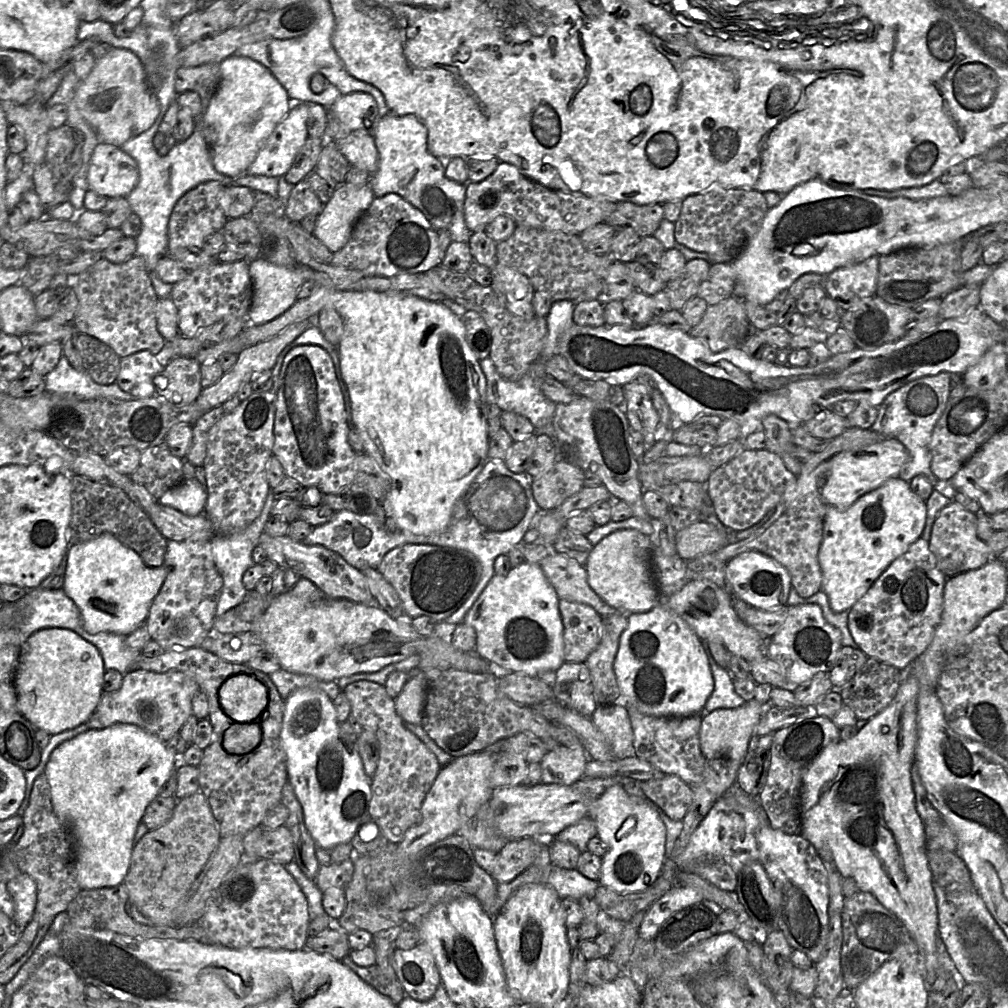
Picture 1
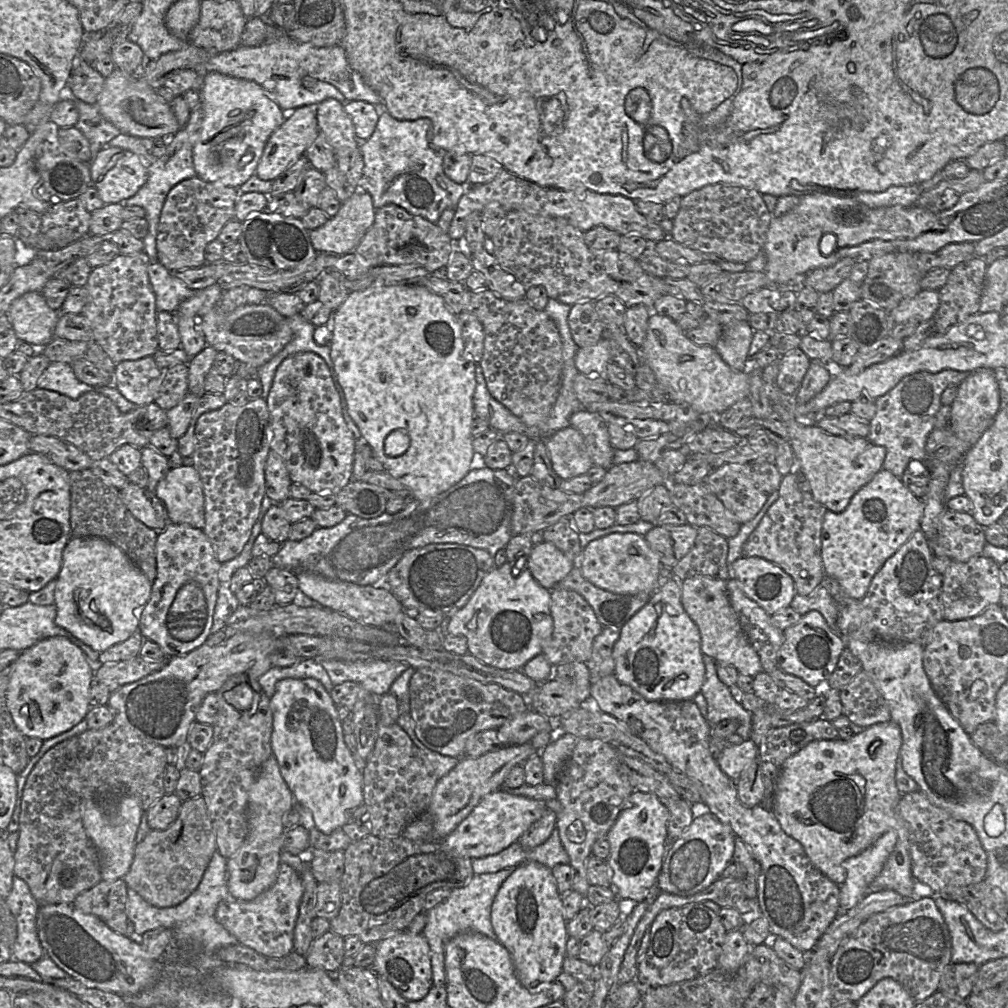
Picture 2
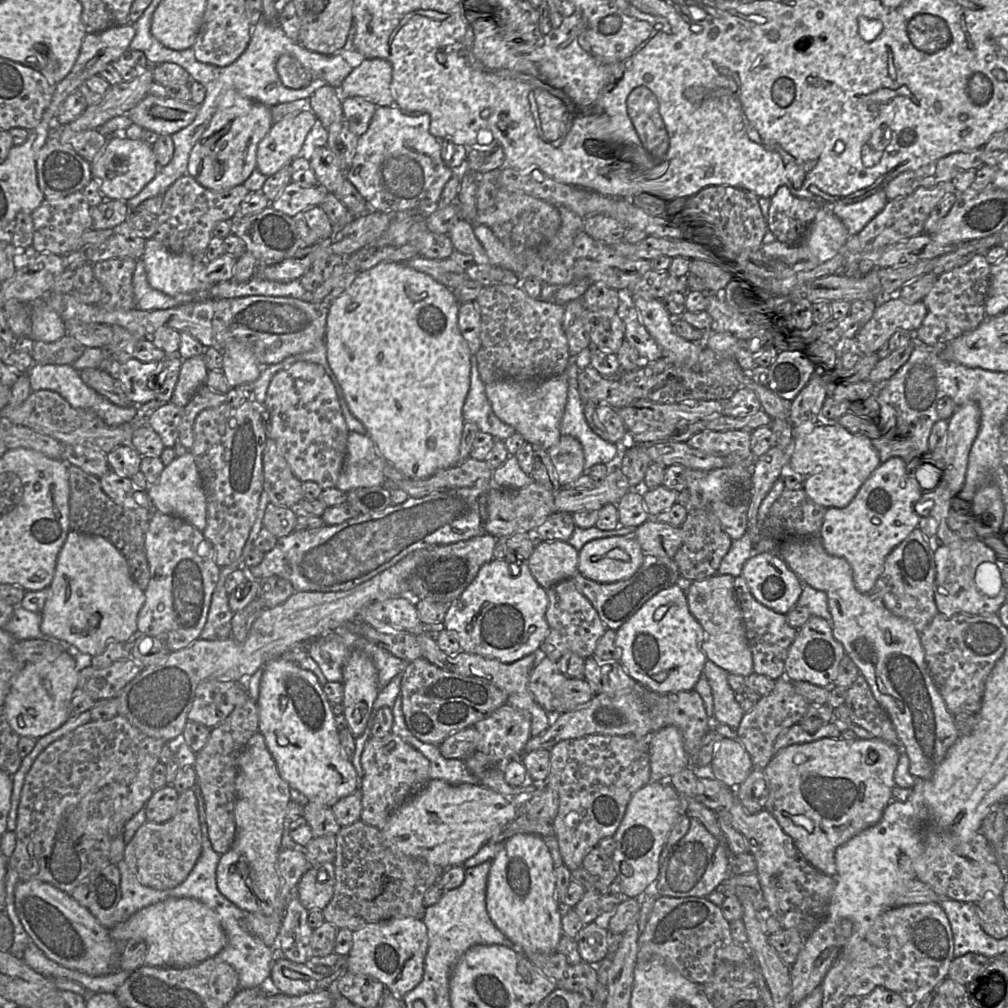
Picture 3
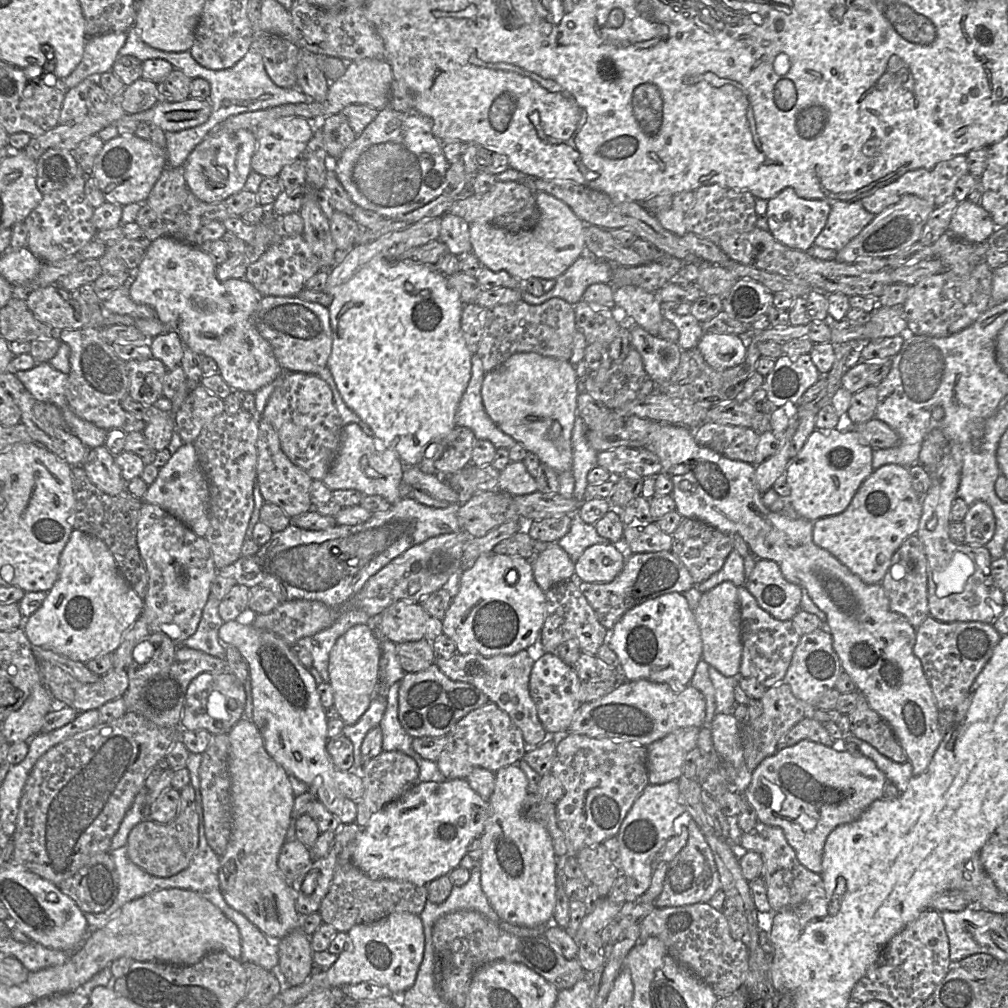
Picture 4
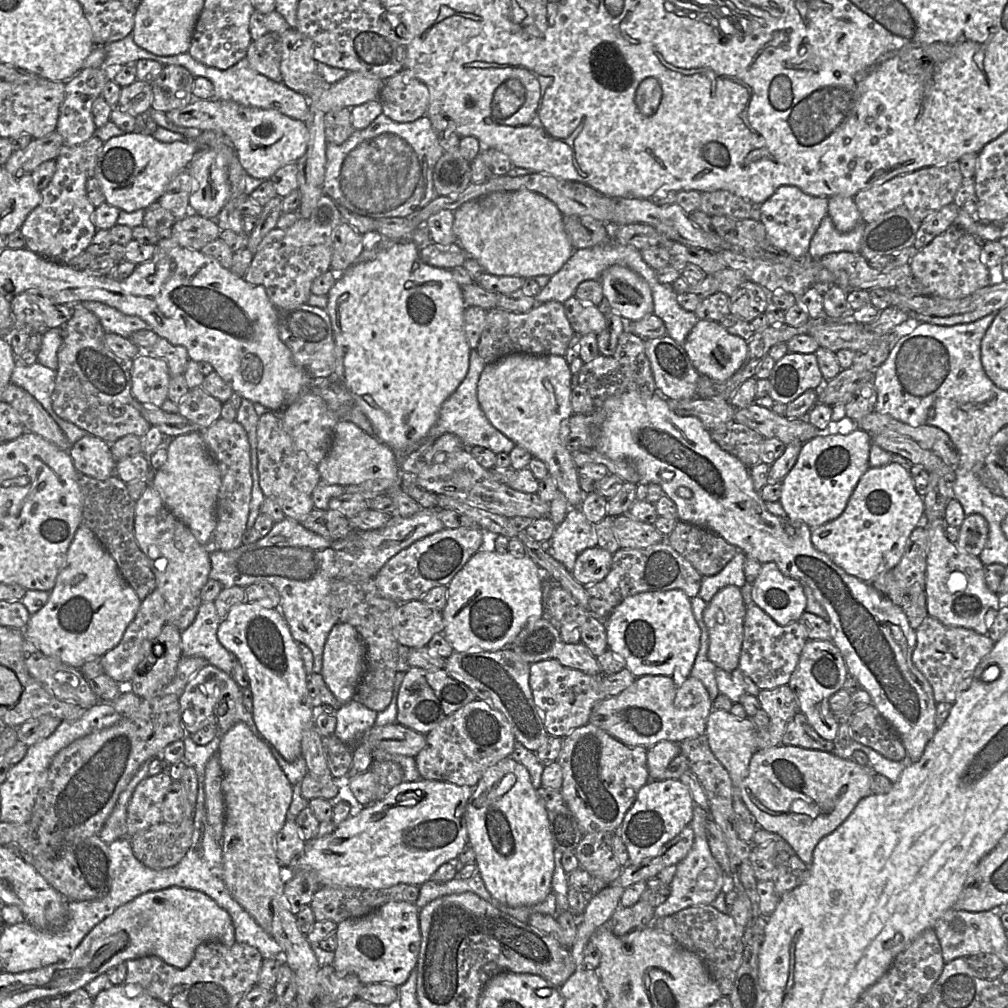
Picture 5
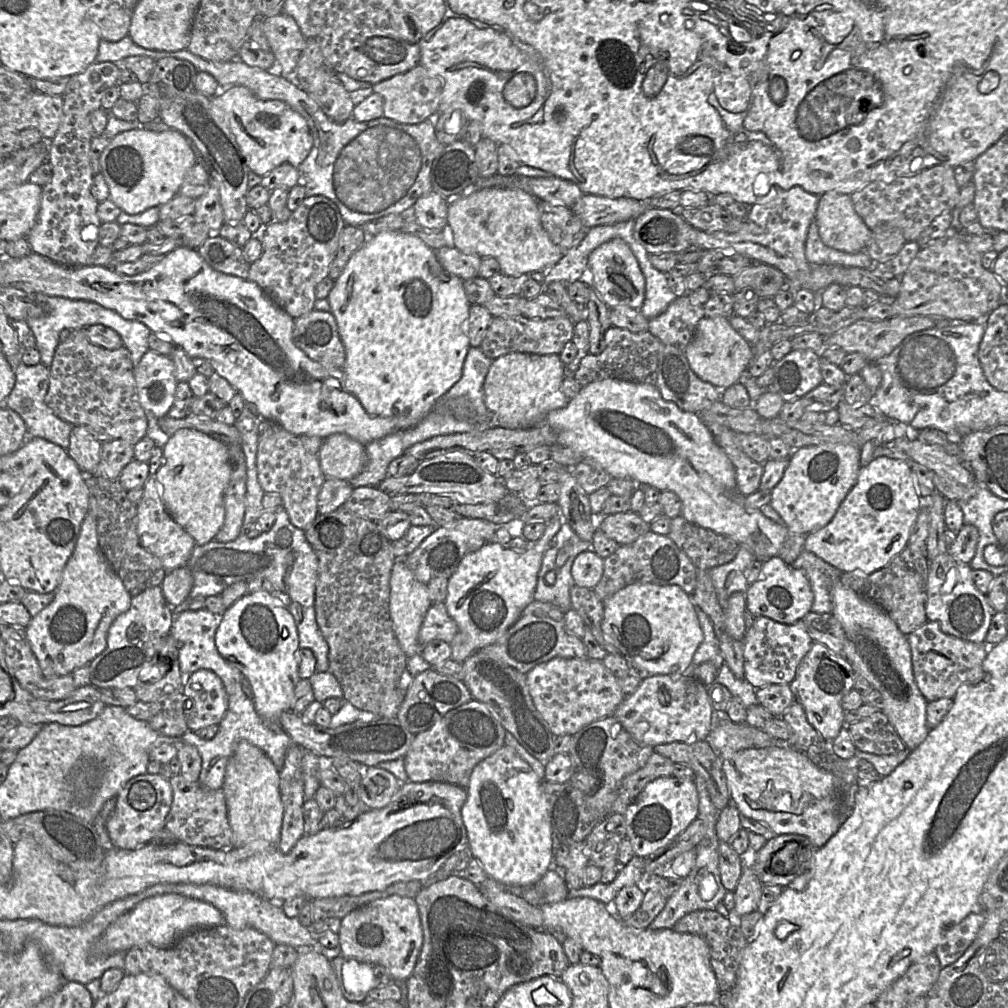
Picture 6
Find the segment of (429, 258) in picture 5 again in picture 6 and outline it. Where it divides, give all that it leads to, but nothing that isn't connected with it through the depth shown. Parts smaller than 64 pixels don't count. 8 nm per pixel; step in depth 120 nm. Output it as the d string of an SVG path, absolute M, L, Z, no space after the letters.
M446 245L434 251L437 261L447 272L458 276L463 281L478 277L481 257L465 254L452 245Z

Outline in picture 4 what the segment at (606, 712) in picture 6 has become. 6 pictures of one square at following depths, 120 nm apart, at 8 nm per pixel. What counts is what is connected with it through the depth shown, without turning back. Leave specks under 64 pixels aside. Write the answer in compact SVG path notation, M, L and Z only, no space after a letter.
M544 653L534 661L529 679L529 693L548 735L557 739L568 733L573 715L581 705L578 699L581 683L572 666L564 663L556 653Z

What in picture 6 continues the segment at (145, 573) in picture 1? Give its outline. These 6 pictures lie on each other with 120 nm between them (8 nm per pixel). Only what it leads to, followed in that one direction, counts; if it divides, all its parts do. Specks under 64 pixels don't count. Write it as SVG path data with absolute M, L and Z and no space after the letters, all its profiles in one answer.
M88 512L54 592L54 599L32 617L25 628L32 651L47 677L71 674L101 654L106 648L107 634L113 621L131 604L132 596L99 546L96 527L95 516Z

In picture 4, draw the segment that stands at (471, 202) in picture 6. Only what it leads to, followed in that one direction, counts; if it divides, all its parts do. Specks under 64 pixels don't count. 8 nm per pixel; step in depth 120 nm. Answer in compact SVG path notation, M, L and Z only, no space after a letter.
M543 191L536 192L535 199L540 217L537 224L529 230L511 233L489 223L470 224L472 254L483 267L493 272L506 271L519 281L530 278L557 279L586 252L586 224L571 208Z

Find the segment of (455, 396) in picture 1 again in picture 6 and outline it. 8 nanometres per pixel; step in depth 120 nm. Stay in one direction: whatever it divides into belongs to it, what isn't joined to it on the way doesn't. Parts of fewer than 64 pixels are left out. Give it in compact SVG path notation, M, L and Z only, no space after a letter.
M400 230L380 232L368 237L365 243L352 254L342 273L334 281L327 300L345 348L346 361L342 369L346 389L359 400L367 413L391 418L398 430L411 428L417 425L460 379L463 362L470 348L466 324L471 304L464 293L463 280L444 270L437 261L435 251L426 246L418 237Z

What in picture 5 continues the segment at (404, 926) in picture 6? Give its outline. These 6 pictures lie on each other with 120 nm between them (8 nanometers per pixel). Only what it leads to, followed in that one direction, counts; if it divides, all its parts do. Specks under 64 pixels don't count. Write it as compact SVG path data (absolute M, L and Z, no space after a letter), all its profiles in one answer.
M388 902L364 917L337 925L338 946L332 965L341 973L357 976L363 985L386 983L399 987L417 966L422 936L415 903Z

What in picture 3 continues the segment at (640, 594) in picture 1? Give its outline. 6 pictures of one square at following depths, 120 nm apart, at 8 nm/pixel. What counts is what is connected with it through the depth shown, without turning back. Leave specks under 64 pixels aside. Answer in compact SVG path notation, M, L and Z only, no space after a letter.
M634 535L594 539L579 551L577 572L599 583L627 580L642 565L644 555Z

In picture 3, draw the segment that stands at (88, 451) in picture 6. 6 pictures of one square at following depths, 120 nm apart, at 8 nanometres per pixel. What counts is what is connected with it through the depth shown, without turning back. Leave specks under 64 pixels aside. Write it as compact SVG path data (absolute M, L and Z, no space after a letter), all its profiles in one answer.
M109 470L99 478L103 491L116 504L128 508L145 508L153 513L153 506L147 491L138 489L131 478L121 477Z

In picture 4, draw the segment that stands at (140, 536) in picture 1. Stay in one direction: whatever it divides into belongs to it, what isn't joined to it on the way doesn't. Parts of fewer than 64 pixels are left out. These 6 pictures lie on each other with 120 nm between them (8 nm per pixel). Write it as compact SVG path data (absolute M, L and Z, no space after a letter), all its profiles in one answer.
M73 466L71 479L75 497L72 526L101 539L109 548L125 580L144 600L148 589L148 572L137 545L137 522L143 500L125 490L112 496L93 484L82 466Z

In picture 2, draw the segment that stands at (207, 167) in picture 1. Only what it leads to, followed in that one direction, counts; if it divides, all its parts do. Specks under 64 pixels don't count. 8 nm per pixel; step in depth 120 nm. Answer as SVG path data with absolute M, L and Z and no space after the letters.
M201 101L195 109L191 110L187 124L180 128L169 138L169 145L162 157L155 157L142 143L141 137L132 137L127 134L119 134L107 144L107 147L120 147L138 155L148 171L148 178L145 184L135 195L121 202L124 206L140 206L145 210L145 219L148 222L148 232L142 239L143 251L148 255L150 262L158 262L156 237L161 211L170 190L181 181L197 176L193 164L193 147L199 138L203 121L203 109Z

